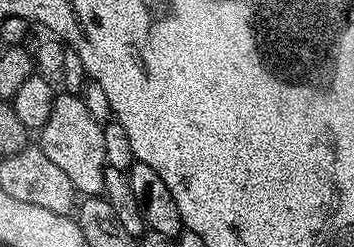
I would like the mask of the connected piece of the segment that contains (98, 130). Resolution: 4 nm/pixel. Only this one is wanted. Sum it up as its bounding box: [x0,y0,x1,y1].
[40,93,107,197]

